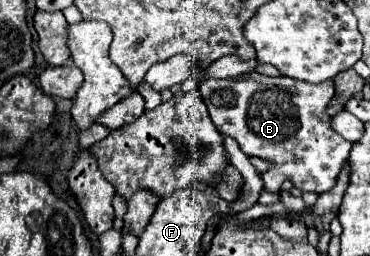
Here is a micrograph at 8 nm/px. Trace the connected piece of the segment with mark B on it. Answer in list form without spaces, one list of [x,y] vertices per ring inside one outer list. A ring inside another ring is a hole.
[[[250,72],[240,78],[204,80],[200,82],[200,92],[214,126],[224,136],[232,136],[244,154],[272,164],[262,174],[264,186],[270,192],[278,192],[284,180],[290,180],[302,192],[324,194],[332,190],[352,148],[348,140],[330,128],[326,106],[334,96],[332,80],[308,84],[286,76],[270,78]]]

